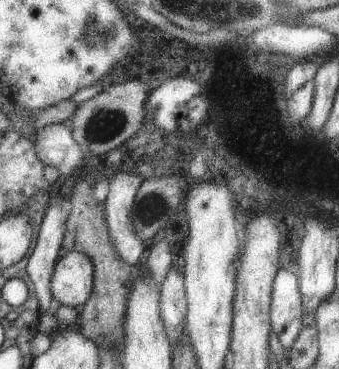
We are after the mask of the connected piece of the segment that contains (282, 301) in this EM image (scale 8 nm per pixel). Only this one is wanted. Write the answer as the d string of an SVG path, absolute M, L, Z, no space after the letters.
M283 263L271 284L269 317L271 331L288 352L302 328L301 296L292 267Z

